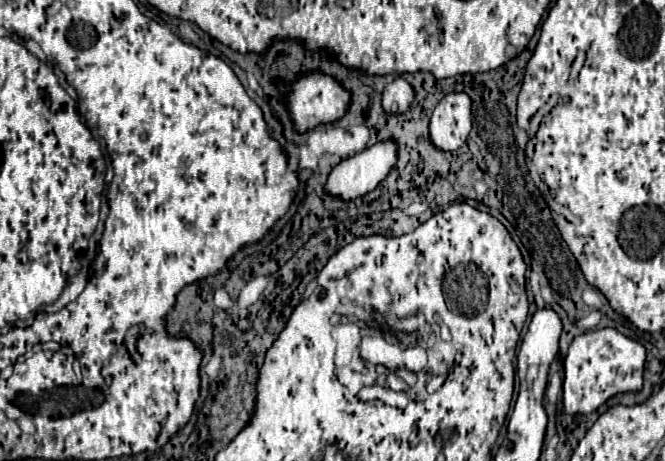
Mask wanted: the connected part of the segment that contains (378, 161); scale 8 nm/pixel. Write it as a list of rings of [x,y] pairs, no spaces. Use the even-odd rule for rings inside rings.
[[[382,140],[380,144],[374,144],[346,160],[342,160],[338,166],[332,168],[332,172],[328,174],[328,180],[324,184],[324,192],[330,196],[338,196],[340,200],[354,200],[360,198],[368,192],[372,192],[396,166],[398,162],[398,144],[396,140]]]

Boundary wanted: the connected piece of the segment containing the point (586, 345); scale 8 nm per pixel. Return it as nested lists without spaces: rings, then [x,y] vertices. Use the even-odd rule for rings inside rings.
[[[614,328],[592,330],[576,336],[564,360],[564,410],[568,414],[590,414],[608,398],[620,392],[642,388],[646,350],[642,344],[626,338]]]

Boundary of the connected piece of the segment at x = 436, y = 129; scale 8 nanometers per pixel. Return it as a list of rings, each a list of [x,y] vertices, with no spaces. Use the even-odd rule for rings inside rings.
[[[464,92],[446,94],[430,118],[430,138],[440,150],[458,150],[472,128],[472,100]]]

